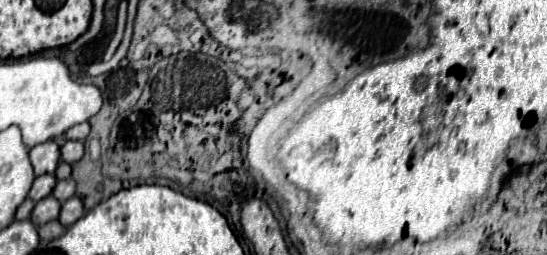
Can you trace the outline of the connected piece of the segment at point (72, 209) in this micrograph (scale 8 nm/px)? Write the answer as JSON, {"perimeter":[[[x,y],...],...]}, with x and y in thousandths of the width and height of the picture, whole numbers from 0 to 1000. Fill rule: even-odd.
{"perimeter":[[[132,769],[124,792],[113,800],[113,831],[110,831],[110,878],[113,886],[132,886],[143,855],[154,847],[154,808],[150,784],[143,769]]]}

